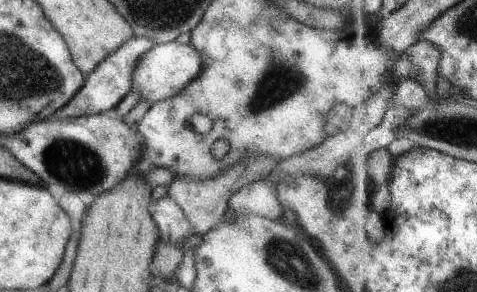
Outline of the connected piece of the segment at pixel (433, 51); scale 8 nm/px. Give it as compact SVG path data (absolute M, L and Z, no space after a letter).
M428 39L417 42L406 52L408 58L417 64L419 68L418 74L420 70L424 70L424 78L420 78L420 82L422 82L430 92L435 92L436 90L443 54L444 49Z

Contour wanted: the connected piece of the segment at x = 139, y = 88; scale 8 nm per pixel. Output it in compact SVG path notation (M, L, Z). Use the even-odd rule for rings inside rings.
M177 41L155 44L137 59L131 78L131 90L141 94L142 100L148 100L153 105L180 94L180 91L196 78L201 66L200 53L190 44L183 45Z

